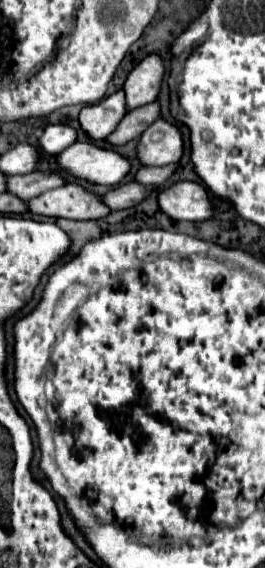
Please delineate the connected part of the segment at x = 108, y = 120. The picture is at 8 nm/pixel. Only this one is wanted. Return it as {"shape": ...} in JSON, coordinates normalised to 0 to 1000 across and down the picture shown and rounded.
{"shape":[[[445,158],[362,183],[317,187],[302,194],[302,222],[355,246],[392,246],[438,229],[438,222],[460,215],[475,197],[483,197],[483,187],[475,187],[468,158]]]}

